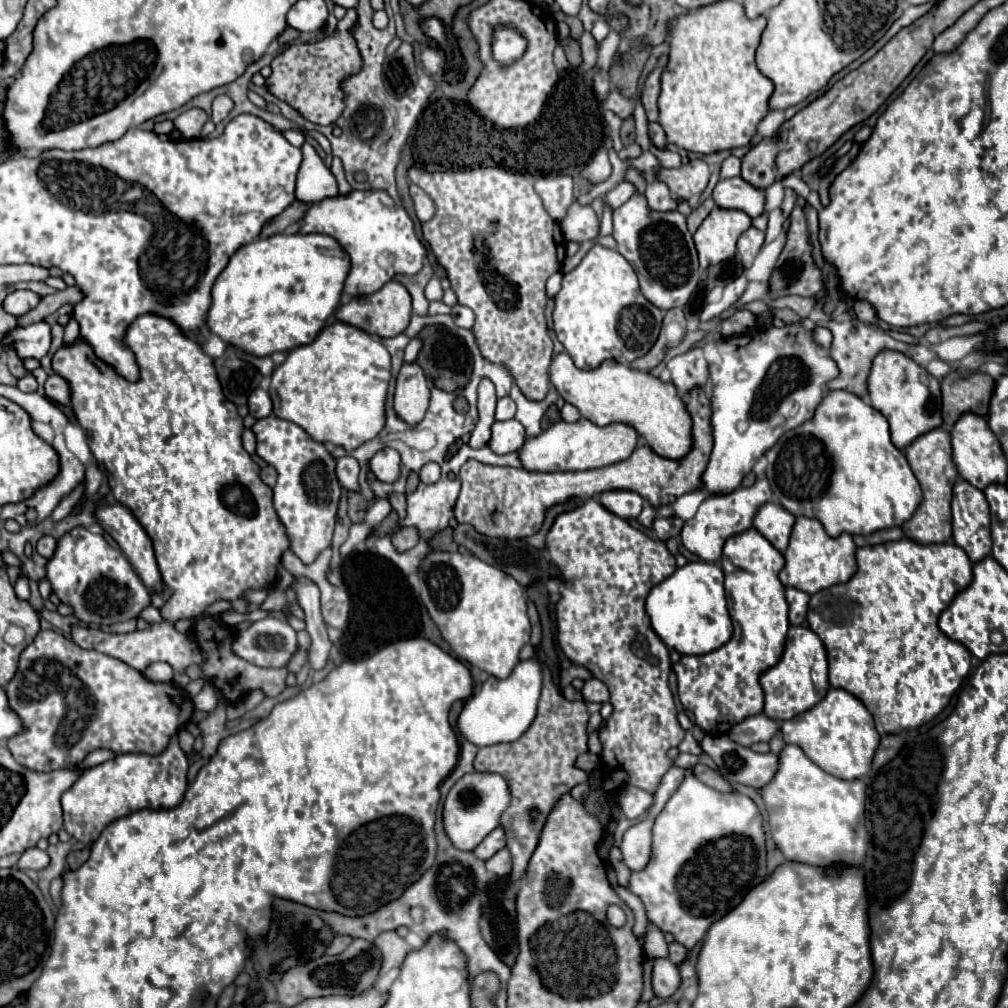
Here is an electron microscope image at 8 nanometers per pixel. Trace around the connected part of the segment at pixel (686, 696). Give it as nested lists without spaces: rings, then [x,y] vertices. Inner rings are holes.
[[[755,528],[745,530],[743,534],[737,534],[725,542],[721,566],[725,572],[725,592],[727,592],[727,608],[733,620],[733,636],[727,644],[721,648],[701,654],[701,656],[681,656],[677,664],[673,664],[673,672],[677,674],[679,684],[679,700],[685,706],[685,710],[691,710],[695,714],[695,724],[705,730],[707,734],[721,736],[727,734],[735,724],[743,722],[749,716],[757,716],[763,712],[763,688],[759,684],[759,678],[765,670],[775,666],[783,654],[785,638],[787,638],[787,600],[785,600],[785,588],[779,582],[779,570],[785,566],[783,556],[769,544],[767,538],[763,538]],[[739,680],[743,680],[747,686],[741,690],[737,688]]]

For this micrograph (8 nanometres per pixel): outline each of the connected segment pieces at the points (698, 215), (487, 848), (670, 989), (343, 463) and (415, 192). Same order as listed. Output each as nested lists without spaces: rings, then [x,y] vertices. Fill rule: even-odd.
[[[705,198],[705,200],[703,200],[703,204],[701,204],[699,208],[695,208],[695,210],[687,216],[687,226],[689,226],[689,230],[691,230],[691,232],[695,232],[695,230],[699,228],[699,224],[705,220],[705,216],[707,216],[713,208],[715,208],[713,200],[711,200],[711,198]]]
[[[497,826],[491,834],[485,836],[485,840],[473,850],[477,858],[481,860],[489,860],[497,850],[501,850],[505,846],[505,830],[501,826]]]
[[[655,958],[651,982],[653,982],[653,992],[657,998],[671,998],[681,986],[679,968],[667,958]]]
[[[343,456],[337,460],[337,480],[347,490],[357,490],[357,476],[359,476],[359,464],[353,456]]]
[[[411,184],[411,186],[409,186],[409,192],[411,192],[413,204],[415,204],[417,218],[419,218],[421,222],[431,220],[431,218],[433,218],[433,214],[435,214],[435,204],[433,204],[433,200],[431,200],[431,198],[421,190],[421,188],[417,188],[415,184]]]

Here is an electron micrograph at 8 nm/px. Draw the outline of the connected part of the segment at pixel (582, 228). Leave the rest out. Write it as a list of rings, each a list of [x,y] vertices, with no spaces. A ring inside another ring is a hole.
[[[573,202],[569,206],[569,212],[565,214],[563,220],[559,220],[561,232],[565,236],[565,240],[573,240],[573,242],[589,242],[595,240],[599,236],[599,220],[593,212],[591,206],[583,206],[579,202]]]

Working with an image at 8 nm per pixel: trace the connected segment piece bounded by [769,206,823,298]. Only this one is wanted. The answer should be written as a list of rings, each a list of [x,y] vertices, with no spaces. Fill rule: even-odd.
[[[795,206],[791,212],[791,226],[787,232],[787,244],[777,260],[777,266],[771,274],[771,298],[775,296],[787,296],[787,294],[797,294],[797,296],[813,296],[823,290],[823,276],[819,268],[813,264],[811,258],[811,242],[809,242],[809,232],[807,232],[807,220],[805,212],[801,206]]]

